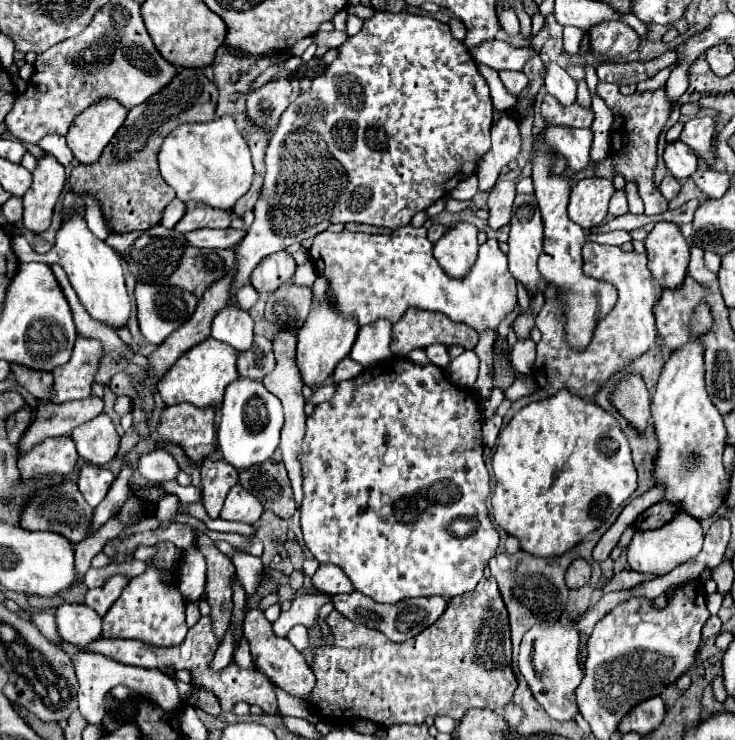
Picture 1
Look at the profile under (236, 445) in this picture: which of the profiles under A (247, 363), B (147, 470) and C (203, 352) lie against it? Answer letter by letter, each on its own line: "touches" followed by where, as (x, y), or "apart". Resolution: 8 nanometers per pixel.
A: touches (251, 378)
B: apart
C: touches (224, 392)

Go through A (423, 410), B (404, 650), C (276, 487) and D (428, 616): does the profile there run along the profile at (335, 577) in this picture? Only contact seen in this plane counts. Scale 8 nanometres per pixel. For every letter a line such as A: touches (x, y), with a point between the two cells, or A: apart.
A: touches (341, 572)
B: apart
C: apart
D: touches (343, 592)

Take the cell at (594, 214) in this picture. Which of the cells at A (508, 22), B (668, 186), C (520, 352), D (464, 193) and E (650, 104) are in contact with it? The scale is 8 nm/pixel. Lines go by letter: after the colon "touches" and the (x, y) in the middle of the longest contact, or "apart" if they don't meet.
A: apart
B: apart
C: apart
D: apart
E: touches (604, 177)

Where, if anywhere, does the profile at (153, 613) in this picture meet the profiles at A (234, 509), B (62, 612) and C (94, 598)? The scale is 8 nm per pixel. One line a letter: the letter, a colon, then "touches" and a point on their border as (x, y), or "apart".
A: apart
B: touches (101, 625)
C: touches (117, 597)

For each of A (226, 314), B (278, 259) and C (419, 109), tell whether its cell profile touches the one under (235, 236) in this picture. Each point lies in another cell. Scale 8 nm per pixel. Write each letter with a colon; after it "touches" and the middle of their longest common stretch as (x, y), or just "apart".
A: apart
B: apart
C: touches (241, 239)

